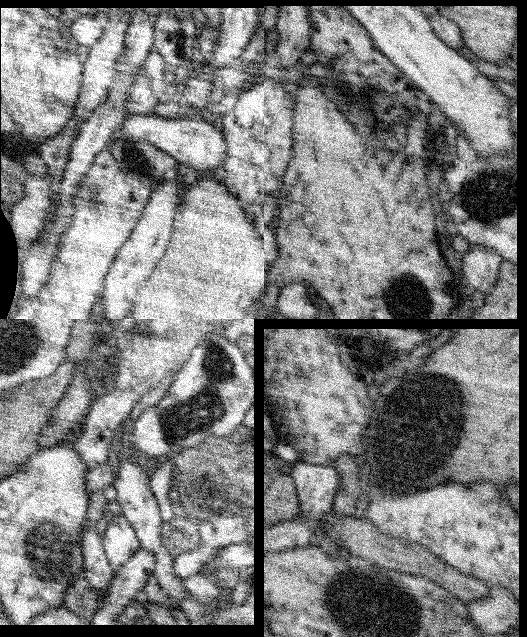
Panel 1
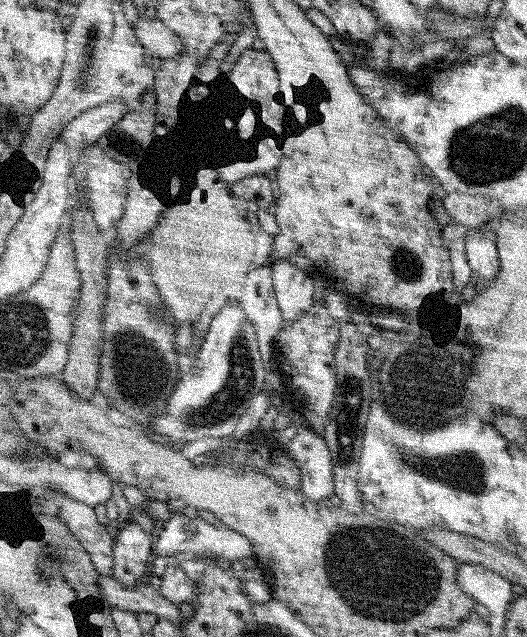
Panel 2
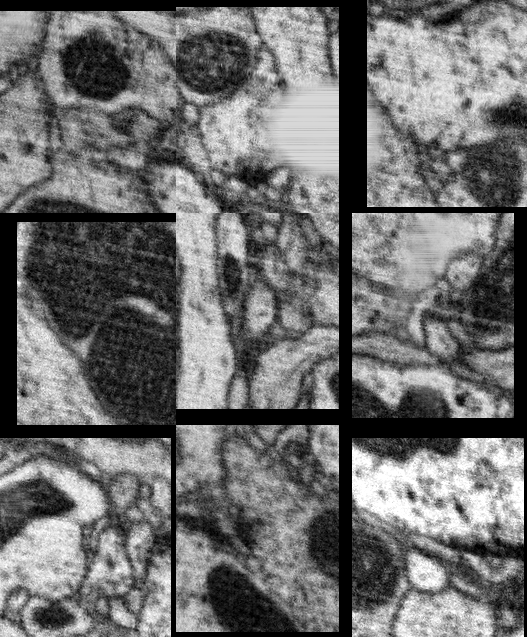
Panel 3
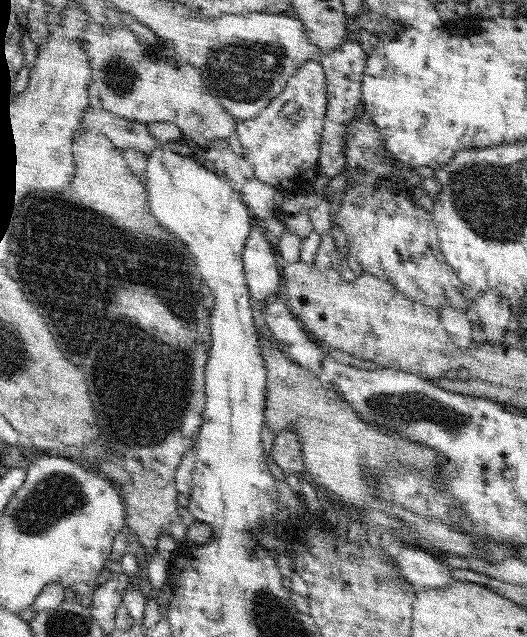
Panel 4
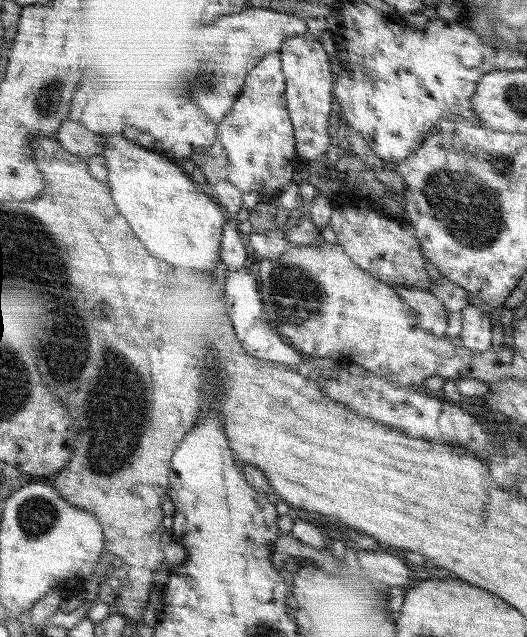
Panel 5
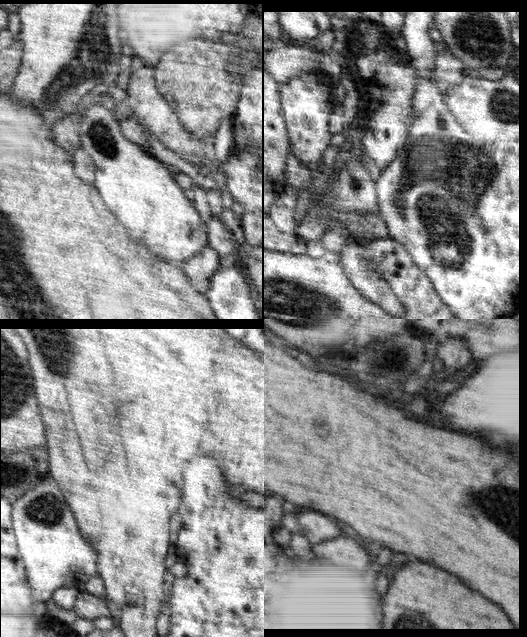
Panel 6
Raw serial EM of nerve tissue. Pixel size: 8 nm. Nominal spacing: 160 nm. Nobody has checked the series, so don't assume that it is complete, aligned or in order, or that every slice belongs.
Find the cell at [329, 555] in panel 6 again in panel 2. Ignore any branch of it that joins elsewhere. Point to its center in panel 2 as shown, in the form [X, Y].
[486, 587]

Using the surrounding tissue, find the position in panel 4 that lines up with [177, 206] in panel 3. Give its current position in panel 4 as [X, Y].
[212, 215]

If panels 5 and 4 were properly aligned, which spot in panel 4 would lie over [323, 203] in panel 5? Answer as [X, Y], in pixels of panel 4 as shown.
[344, 204]

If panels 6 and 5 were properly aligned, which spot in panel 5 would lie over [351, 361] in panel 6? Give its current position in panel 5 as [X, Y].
[354, 366]

